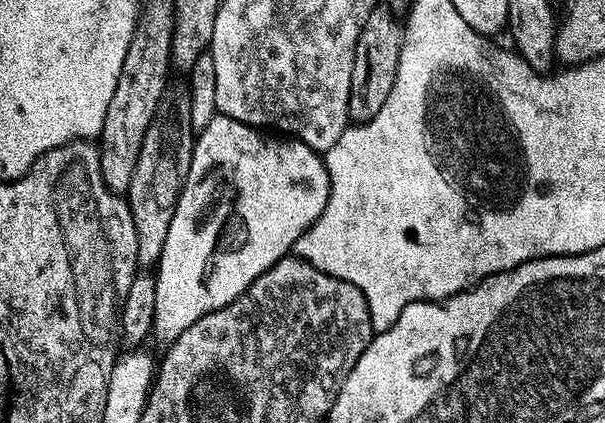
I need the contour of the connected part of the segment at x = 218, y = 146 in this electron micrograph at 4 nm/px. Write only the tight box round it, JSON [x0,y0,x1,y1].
[152,114,330,346]

